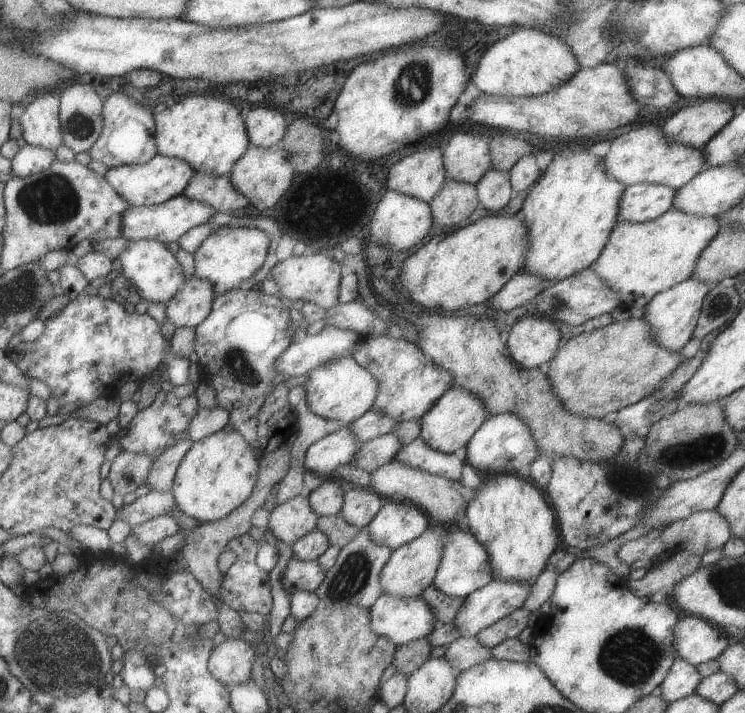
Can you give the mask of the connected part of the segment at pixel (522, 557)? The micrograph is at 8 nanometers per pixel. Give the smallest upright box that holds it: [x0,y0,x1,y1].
[466,473,558,585]

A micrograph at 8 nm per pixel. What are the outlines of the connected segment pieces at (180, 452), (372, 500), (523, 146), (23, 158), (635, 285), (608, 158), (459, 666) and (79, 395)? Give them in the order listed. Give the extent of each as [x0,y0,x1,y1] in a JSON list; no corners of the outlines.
[[146,439,192,491],[339,488,384,529],[489,132,532,172],[12,145,55,178],[591,209,720,308],[604,126,708,190],[445,636,493,673],[6,293,170,407]]

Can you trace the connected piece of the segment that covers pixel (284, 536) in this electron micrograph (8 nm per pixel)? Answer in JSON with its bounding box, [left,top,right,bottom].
[267,498,320,545]

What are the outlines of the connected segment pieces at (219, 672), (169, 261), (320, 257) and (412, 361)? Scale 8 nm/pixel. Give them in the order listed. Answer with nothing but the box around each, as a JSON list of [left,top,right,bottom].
[[208,637,257,684],[117,240,187,305],[271,254,346,310],[353,334,454,423]]

